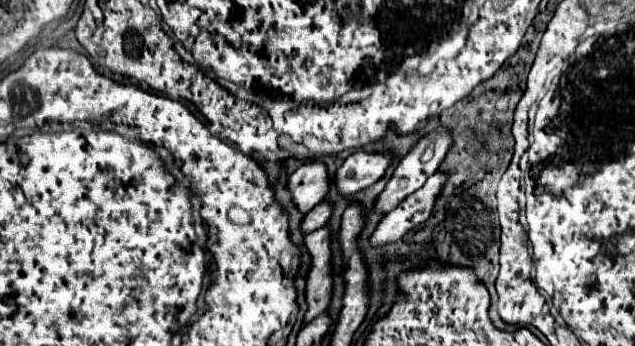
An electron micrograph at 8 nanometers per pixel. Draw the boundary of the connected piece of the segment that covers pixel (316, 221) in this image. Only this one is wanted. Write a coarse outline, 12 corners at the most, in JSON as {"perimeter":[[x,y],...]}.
{"perimeter":[[323,200],[305,216],[303,232],[309,234],[329,222],[333,202]]}

